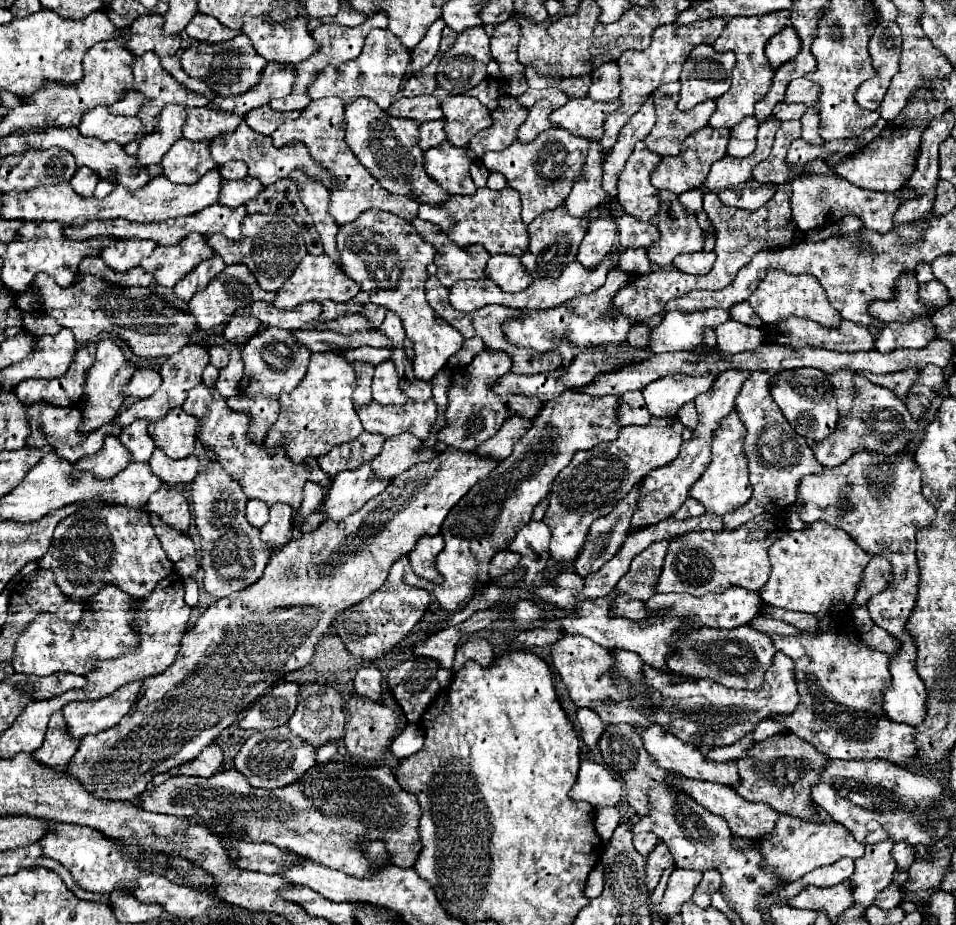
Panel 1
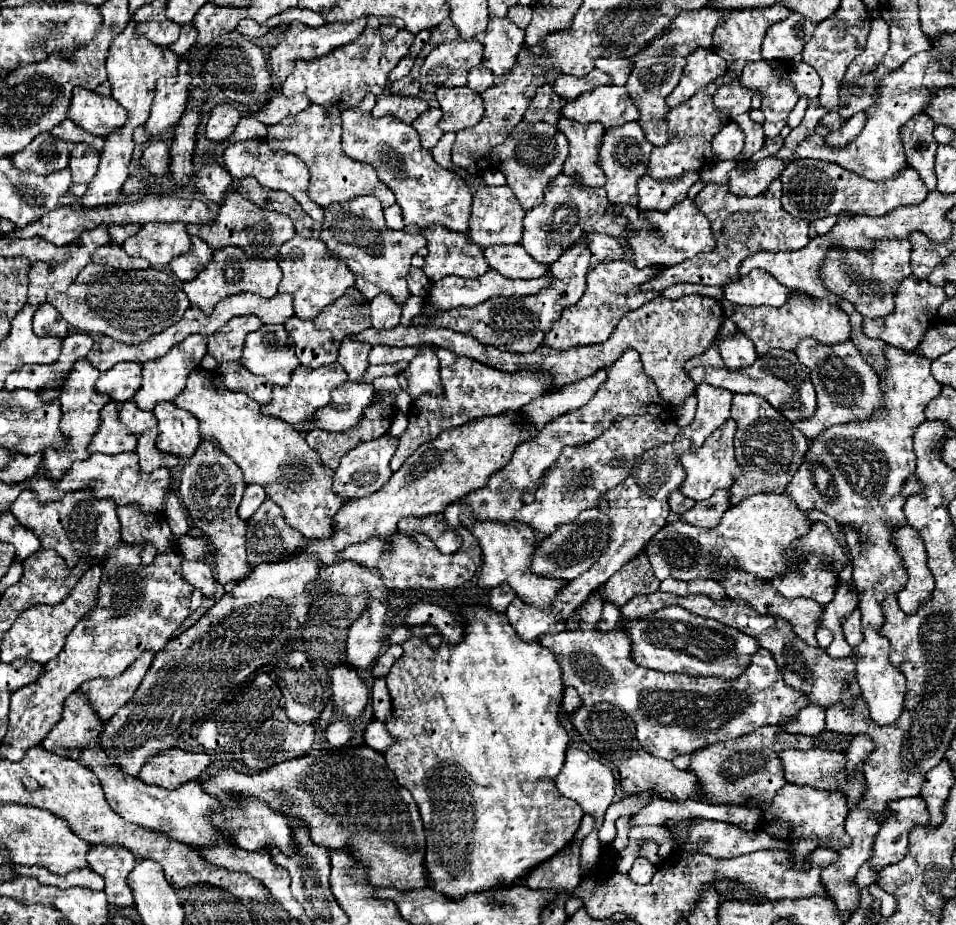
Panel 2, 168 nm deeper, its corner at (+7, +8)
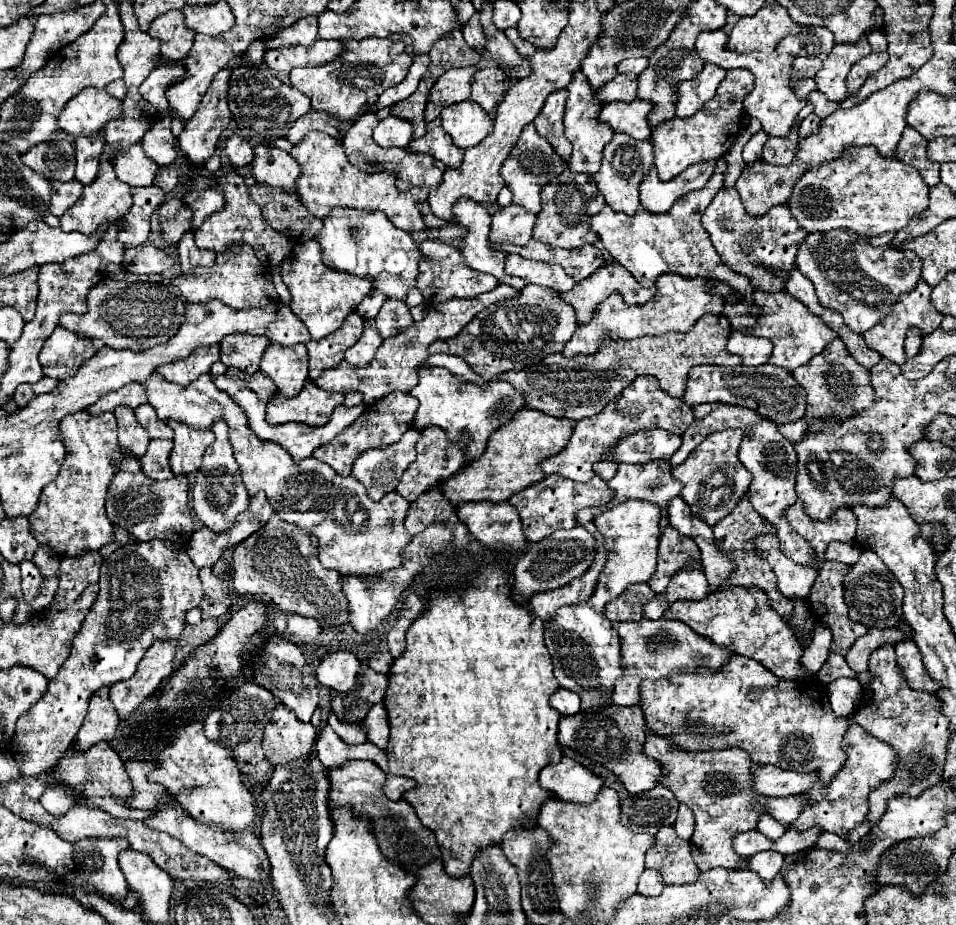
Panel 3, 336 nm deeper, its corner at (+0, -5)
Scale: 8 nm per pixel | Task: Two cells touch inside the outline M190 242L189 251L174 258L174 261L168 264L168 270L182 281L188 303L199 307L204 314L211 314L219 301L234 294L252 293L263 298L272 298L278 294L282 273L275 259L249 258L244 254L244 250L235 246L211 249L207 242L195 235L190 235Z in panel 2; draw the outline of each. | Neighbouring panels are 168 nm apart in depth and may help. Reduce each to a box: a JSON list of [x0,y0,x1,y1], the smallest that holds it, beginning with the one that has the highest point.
[[168,235,213,281],[182,246,282,314]]

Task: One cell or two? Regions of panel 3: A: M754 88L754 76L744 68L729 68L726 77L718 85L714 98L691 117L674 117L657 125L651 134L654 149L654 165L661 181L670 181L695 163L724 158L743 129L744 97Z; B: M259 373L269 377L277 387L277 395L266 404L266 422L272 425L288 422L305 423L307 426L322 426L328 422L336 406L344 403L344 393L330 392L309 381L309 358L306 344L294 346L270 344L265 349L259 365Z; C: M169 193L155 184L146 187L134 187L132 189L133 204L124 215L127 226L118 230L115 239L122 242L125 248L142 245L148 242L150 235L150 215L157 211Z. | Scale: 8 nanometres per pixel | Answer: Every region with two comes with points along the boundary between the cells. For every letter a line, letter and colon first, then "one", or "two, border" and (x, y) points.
A: one
B: two, border (308, 380), (291, 397), (278, 393)
C: one

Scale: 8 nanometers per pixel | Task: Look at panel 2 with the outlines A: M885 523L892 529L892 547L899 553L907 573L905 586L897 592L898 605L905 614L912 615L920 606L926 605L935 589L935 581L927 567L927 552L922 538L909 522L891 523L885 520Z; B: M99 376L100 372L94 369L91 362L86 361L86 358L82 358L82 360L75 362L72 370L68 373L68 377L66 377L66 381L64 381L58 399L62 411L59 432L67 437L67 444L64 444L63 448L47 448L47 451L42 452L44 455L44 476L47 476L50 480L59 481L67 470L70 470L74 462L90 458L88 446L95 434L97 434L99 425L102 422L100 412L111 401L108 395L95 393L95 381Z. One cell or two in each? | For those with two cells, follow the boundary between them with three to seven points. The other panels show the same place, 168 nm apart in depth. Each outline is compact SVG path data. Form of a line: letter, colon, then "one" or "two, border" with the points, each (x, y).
A: one
B: one

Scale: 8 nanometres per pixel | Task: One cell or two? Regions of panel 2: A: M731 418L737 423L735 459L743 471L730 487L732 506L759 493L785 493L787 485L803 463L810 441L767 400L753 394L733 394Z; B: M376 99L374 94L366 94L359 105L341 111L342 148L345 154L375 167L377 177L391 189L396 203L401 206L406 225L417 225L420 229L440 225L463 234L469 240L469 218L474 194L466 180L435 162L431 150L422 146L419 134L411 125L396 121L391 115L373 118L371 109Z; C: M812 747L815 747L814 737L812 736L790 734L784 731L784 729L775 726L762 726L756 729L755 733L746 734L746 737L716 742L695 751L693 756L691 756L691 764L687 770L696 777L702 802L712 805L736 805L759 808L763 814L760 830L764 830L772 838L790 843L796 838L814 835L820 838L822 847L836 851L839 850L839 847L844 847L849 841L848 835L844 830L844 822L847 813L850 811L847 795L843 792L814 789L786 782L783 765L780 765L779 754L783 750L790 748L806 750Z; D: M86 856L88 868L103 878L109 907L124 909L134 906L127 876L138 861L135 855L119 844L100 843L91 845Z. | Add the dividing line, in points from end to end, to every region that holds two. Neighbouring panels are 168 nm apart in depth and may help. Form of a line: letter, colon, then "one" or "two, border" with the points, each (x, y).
A: one
B: one
C: two, border (786, 783), (774, 794), (771, 803), (762, 811)
D: one

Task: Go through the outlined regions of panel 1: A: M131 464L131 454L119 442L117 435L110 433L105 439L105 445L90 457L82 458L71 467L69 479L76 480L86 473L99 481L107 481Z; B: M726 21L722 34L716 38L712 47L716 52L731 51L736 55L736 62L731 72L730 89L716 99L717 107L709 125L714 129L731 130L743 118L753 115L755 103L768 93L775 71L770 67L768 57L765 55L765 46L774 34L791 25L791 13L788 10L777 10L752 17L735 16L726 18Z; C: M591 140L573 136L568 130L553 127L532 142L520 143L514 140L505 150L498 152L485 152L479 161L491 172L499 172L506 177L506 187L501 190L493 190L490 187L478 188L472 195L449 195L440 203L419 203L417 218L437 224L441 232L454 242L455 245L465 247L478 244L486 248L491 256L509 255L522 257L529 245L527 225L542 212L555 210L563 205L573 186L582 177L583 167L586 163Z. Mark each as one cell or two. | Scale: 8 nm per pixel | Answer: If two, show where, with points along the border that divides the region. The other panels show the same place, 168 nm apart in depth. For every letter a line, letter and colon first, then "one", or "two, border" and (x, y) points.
A: one
B: one
C: two, border (506, 185), (512, 187), (519, 194), (520, 216), (527, 224)

